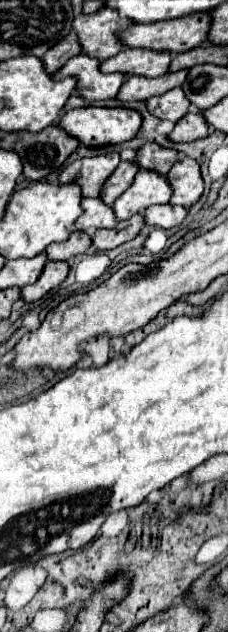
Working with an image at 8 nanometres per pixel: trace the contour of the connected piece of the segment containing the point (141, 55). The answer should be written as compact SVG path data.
M122 48L118 56L112 56L102 62L102 72L124 72L156 78L168 72L172 62L170 52L152 52L146 48Z

